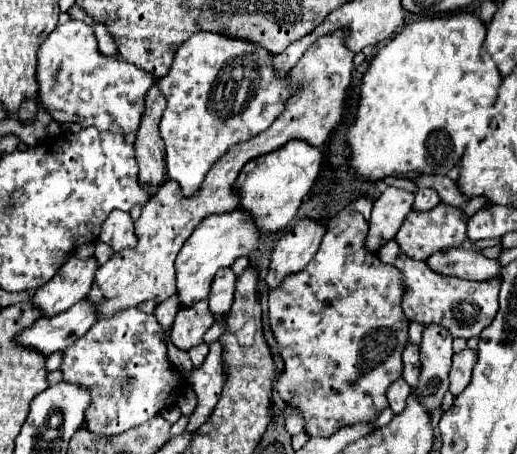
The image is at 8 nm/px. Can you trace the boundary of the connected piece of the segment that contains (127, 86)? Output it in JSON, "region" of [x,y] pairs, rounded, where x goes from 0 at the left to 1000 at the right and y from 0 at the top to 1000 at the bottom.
{"region":[[[153,44],[106,57],[75,106],[72,137],[75,225],[95,238],[106,269],[149,269],[161,282],[184,278],[191,291],[265,291],[280,211],[296,189],[296,167],[246,141],[234,123],[199,123],[188,106],[180,62]]]}

